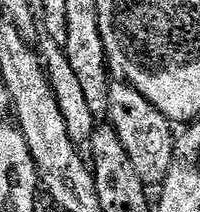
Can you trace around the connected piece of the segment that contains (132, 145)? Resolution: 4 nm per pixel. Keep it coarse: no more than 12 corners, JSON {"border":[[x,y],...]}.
{"border":[[131,83],[110,85],[108,123],[136,173],[162,184],[175,128]]}

